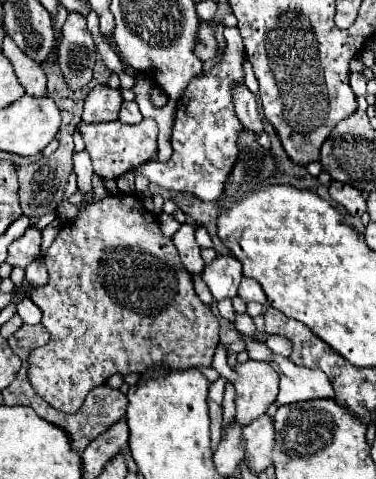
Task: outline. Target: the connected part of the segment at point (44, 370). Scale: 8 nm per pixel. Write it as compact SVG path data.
M118 193L118 195L110 195L108 199L100 201L100 203L92 203L88 205L74 221L66 223L58 237L54 239L54 243L48 247L48 257L46 257L46 267L48 267L48 283L42 287L36 287L30 293L30 299L42 309L42 325L50 331L50 343L44 347L38 347L30 353L28 357L28 379L32 383L32 387L38 391L40 397L46 399L48 405L64 411L64 413L76 413L82 403L86 393L104 383L110 375L114 375L116 371L122 375L128 373L146 373L152 367L166 367L166 369L190 369L190 367L210 367L214 351L220 343L220 323L218 317L212 313L212 309L208 305L204 305L192 285L190 273L186 273L186 269L182 267L182 261L178 257L178 251L174 247L174 243L162 235L158 219L144 209L142 201L136 195L126 195L126 193Z

